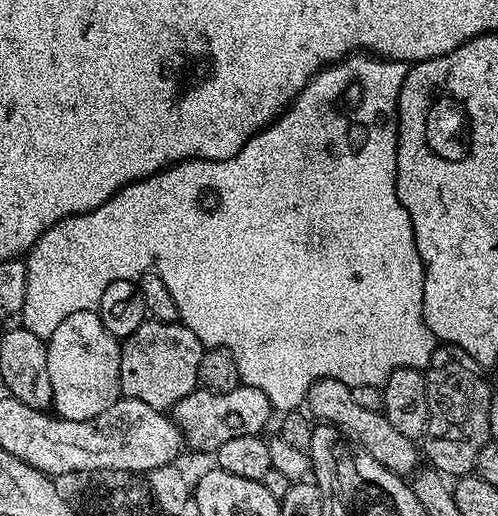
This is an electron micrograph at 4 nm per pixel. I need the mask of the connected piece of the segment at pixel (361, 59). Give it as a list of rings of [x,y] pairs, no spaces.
[[[353,54],[345,56],[343,60],[335,64],[329,64],[326,68],[321,68],[309,80],[308,85],[298,93],[296,99],[268,127],[263,128],[261,132],[257,132],[255,136],[251,136],[242,146],[242,150],[238,150],[238,154],[234,154],[234,158],[226,158],[225,160],[181,160],[179,164],[171,164],[169,168],[163,168],[162,171],[155,172],[153,176],[147,176],[145,180],[128,184],[122,190],[115,192],[109,200],[102,202],[94,210],[67,216],[58,221],[54,226],[50,226],[50,230],[46,230],[40,235],[38,242],[26,256],[26,263],[28,265],[26,298],[24,299],[24,305],[19,315],[23,328],[30,330],[30,334],[38,334],[42,338],[47,338],[52,335],[54,328],[64,318],[69,317],[70,314],[77,313],[78,311],[99,309],[102,302],[102,290],[106,290],[106,286],[110,286],[110,282],[118,282],[119,280],[136,282],[139,281],[142,270],[154,270],[158,274],[158,278],[162,278],[166,290],[170,290],[170,295],[174,297],[174,302],[178,305],[179,323],[186,325],[190,330],[194,330],[194,334],[199,338],[201,344],[208,348],[226,349],[238,366],[240,384],[254,390],[262,390],[262,394],[266,394],[266,398],[277,413],[287,414],[297,411],[307,401],[310,386],[314,386],[314,382],[318,382],[319,380],[334,378],[338,382],[342,382],[352,388],[357,388],[363,384],[382,386],[388,381],[390,374],[394,374],[394,370],[398,370],[399,368],[427,369],[428,365],[432,362],[432,355],[436,353],[438,341],[432,335],[432,331],[428,329],[424,321],[424,263],[418,254],[418,246],[412,233],[410,214],[406,214],[406,210],[398,202],[398,194],[396,193],[396,99],[398,98],[402,82],[406,78],[408,70],[409,65],[407,63],[386,60],[375,54]]]

